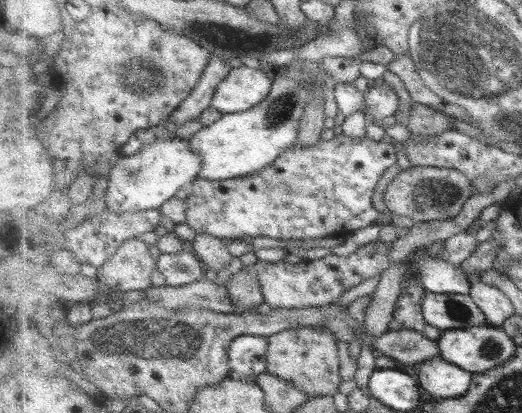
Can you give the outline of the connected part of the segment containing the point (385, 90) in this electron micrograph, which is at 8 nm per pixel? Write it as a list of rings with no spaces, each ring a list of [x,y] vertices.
[[[372,83],[367,92],[366,102],[370,112],[370,122],[381,124],[386,116],[395,116],[400,110],[400,96],[398,92],[386,83]]]

